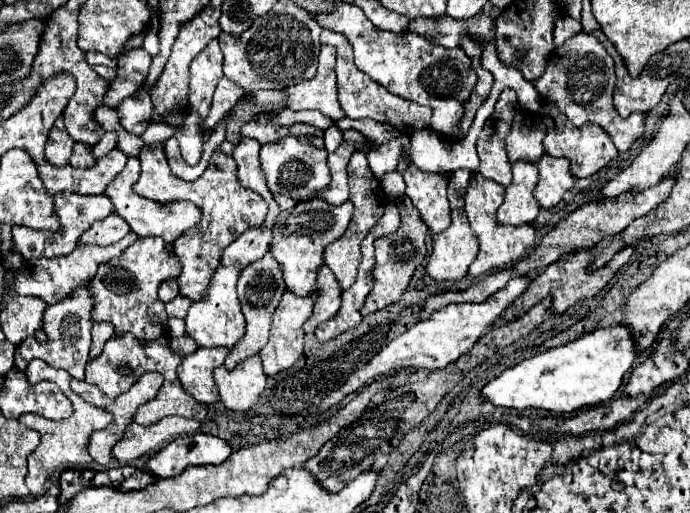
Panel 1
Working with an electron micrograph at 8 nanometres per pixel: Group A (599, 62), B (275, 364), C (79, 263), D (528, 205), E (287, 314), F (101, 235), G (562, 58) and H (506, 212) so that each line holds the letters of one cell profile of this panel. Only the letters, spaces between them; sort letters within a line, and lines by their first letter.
A G
B E
C
D H
F

